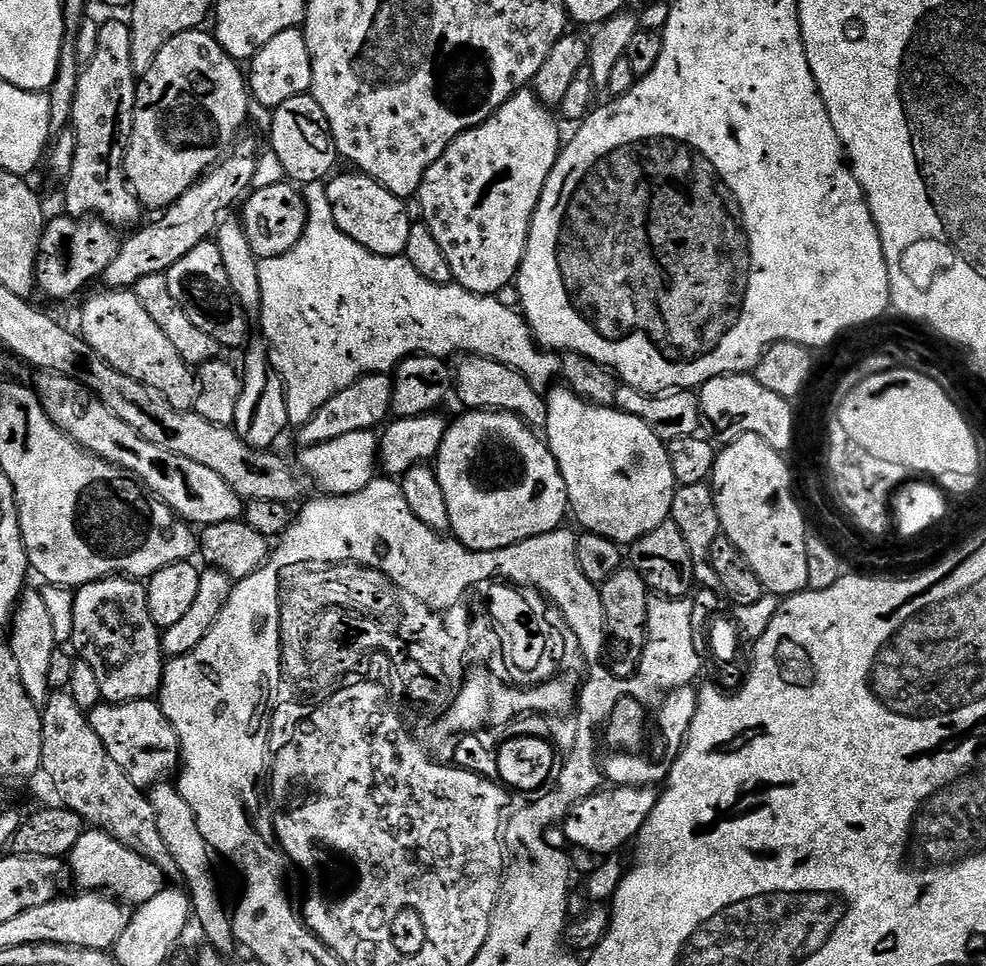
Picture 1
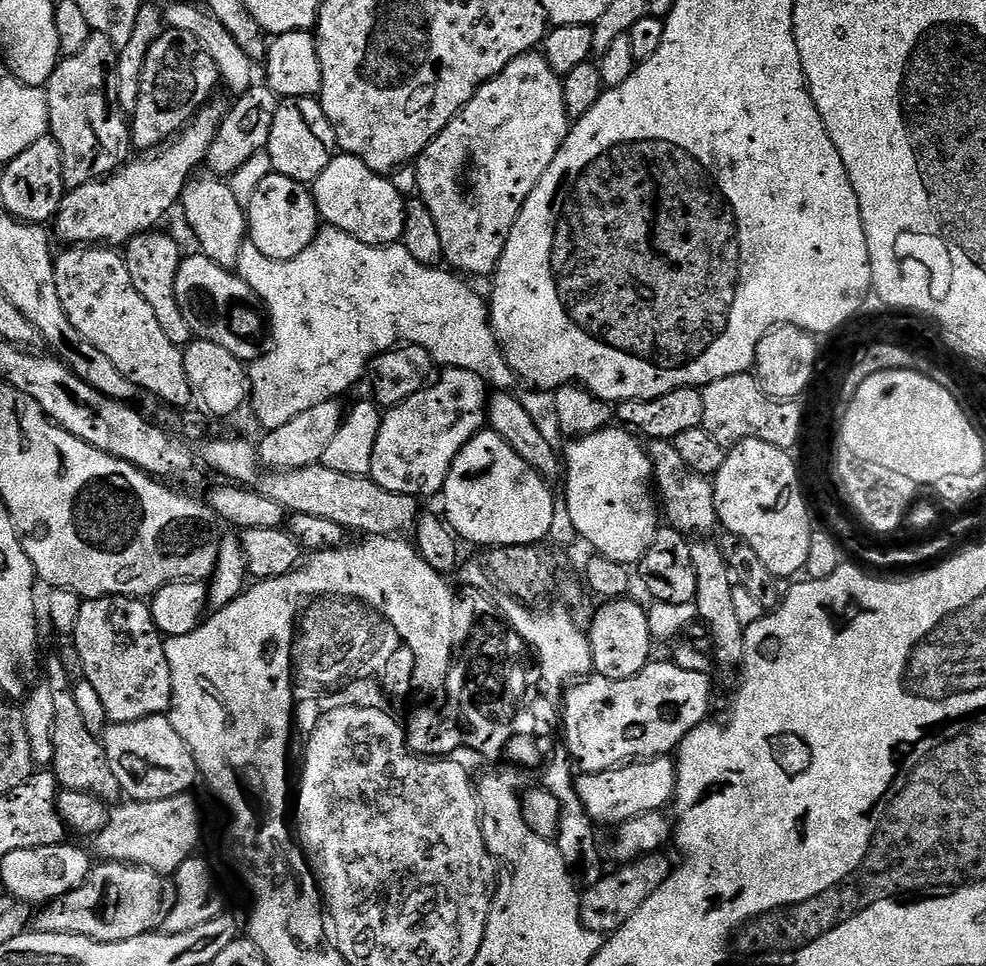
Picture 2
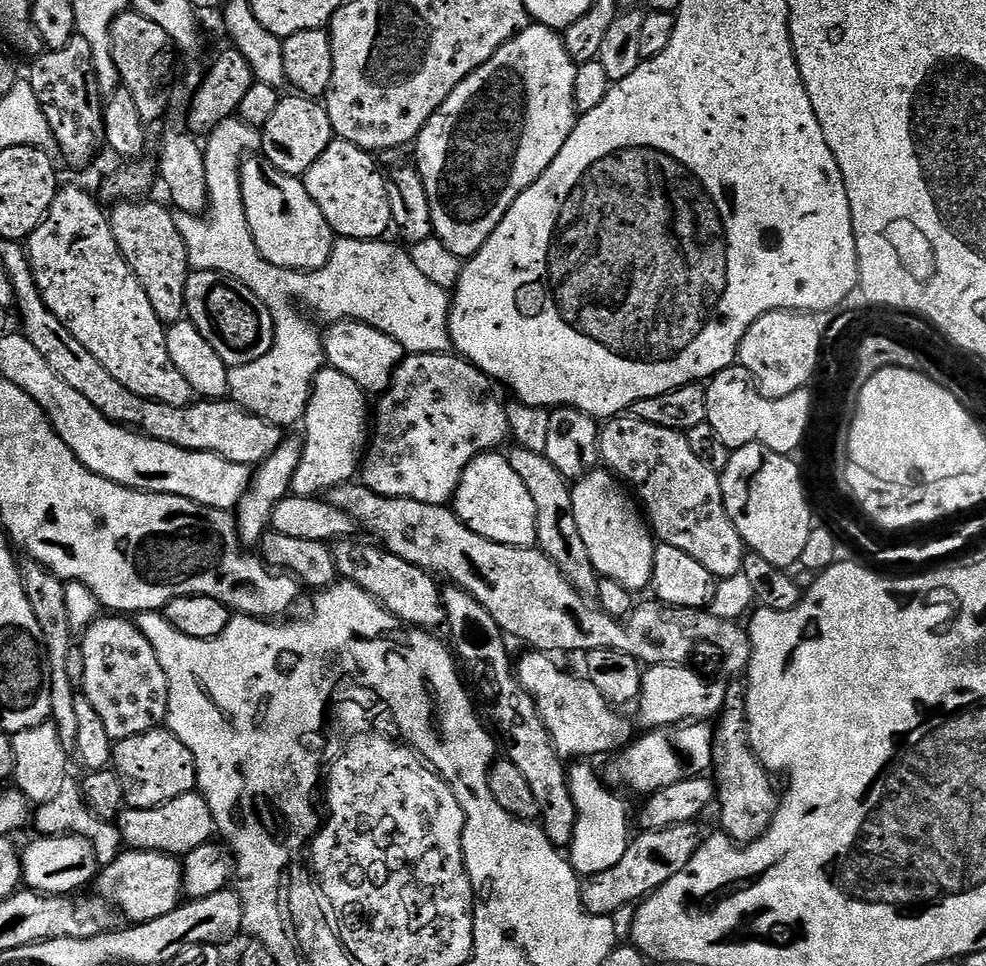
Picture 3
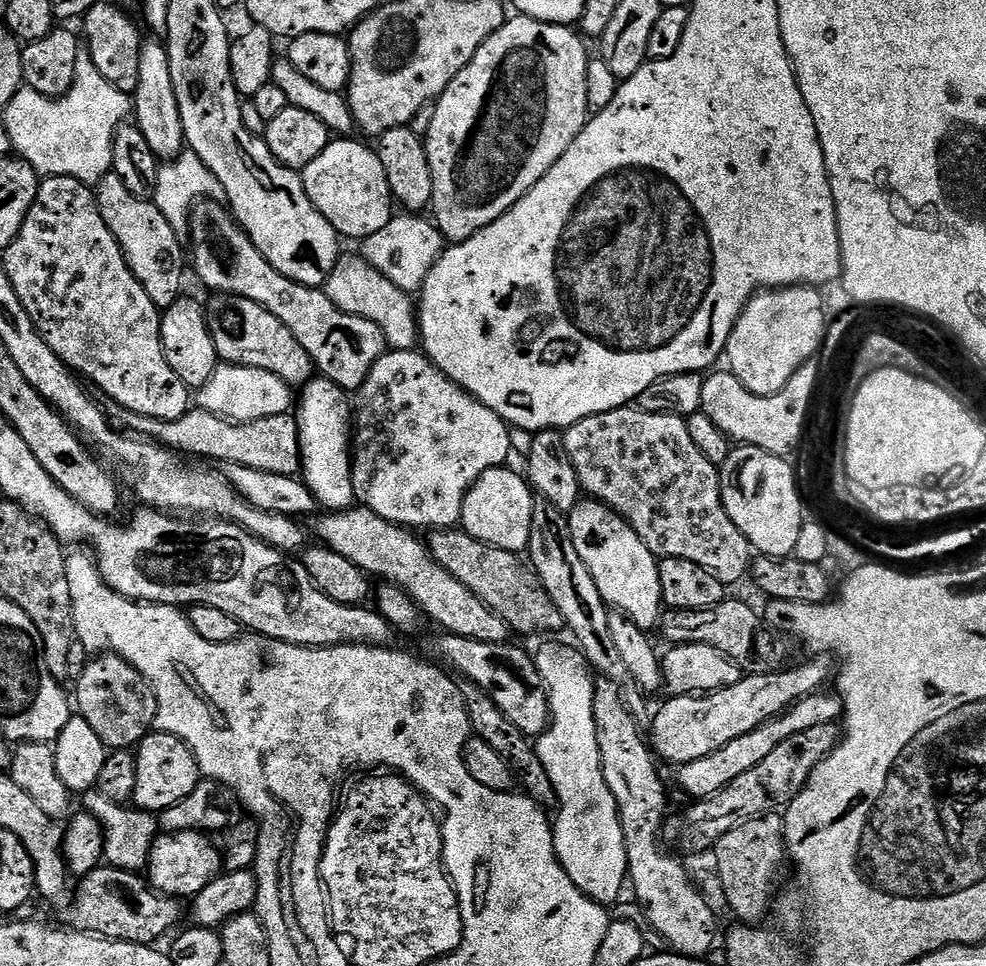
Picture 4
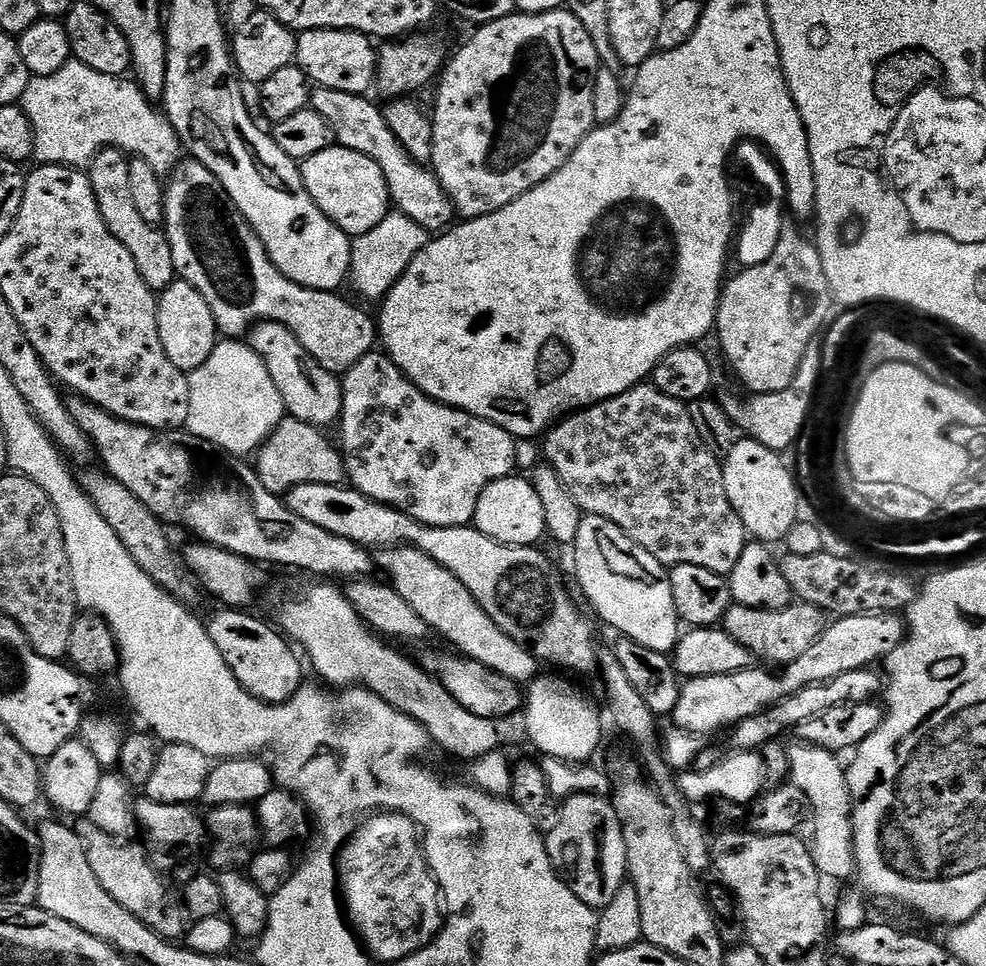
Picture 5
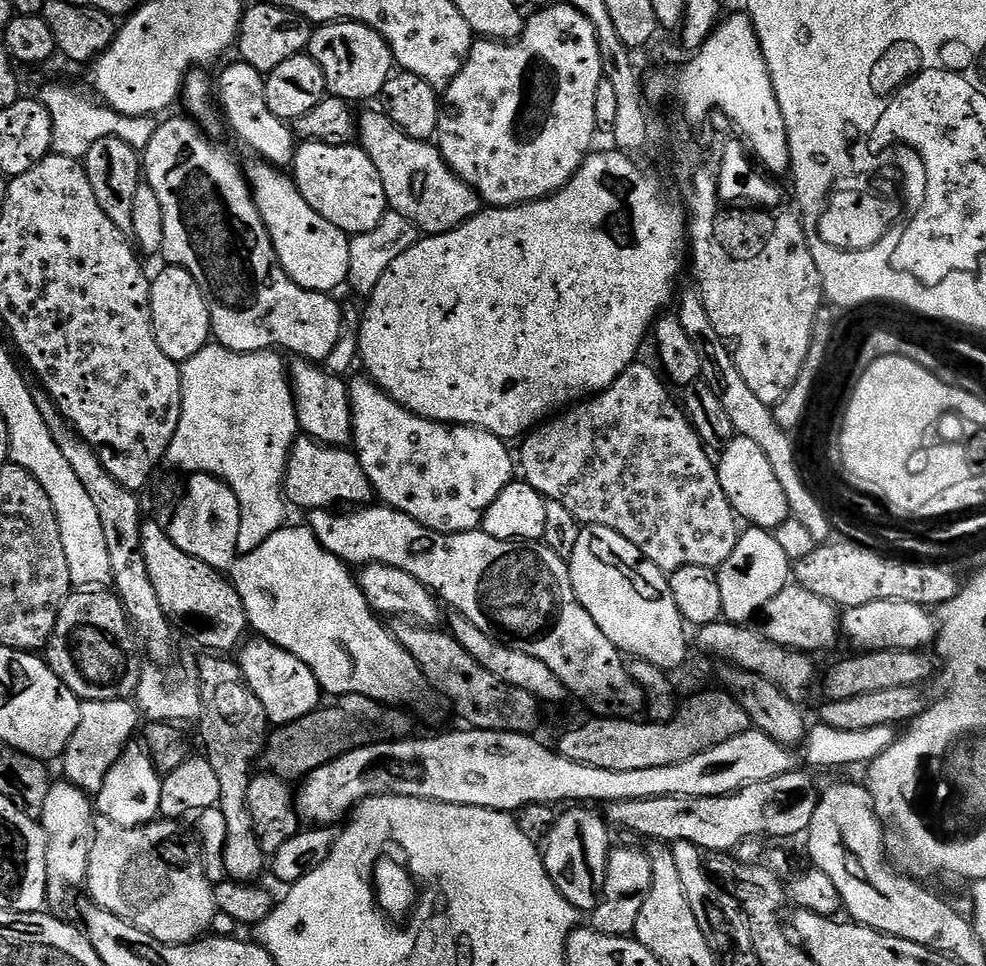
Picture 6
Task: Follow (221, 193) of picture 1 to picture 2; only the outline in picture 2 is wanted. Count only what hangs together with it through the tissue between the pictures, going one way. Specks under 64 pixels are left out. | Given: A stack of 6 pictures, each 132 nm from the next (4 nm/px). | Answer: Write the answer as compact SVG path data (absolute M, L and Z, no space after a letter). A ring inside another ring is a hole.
M264 82L253 83L246 94L235 97L208 151L207 171L213 176L230 178L235 172L247 169L256 152L263 153L268 147L270 126L274 126L274 114L278 114L280 102L281 97L276 96Z

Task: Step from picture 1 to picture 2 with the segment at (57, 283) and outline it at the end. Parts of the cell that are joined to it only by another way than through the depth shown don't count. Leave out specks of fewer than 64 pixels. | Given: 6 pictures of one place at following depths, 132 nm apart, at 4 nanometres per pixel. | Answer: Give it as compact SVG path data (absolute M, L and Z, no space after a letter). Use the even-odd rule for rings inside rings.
M213 98L196 113L191 122L185 124L172 137L171 141L159 150L152 150L147 154L140 154L140 157L137 155L135 158L129 159L123 168L110 176L105 176L103 180L95 180L86 186L67 189L54 217L54 225L56 224L56 232L54 228L55 239L57 241L59 241L58 239L65 240L63 243L68 246L123 246L129 244L138 234L153 231L159 225L156 223L172 207L175 209L179 205L184 187L188 185L189 180L199 169L196 167L199 164L201 167L207 161L210 146L214 142L228 110L229 105L227 103L223 104L219 98Z

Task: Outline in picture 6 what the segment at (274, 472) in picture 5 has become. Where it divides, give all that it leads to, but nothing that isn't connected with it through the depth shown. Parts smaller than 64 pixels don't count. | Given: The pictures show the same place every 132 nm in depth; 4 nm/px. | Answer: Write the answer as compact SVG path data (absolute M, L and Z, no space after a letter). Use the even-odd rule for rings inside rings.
M297 435L288 452L288 465L284 471L284 499L289 505L303 510L313 508L339 509L341 506L368 506L373 503L374 493L370 478L366 478L366 470L362 470L362 462L355 451L344 446L319 444L311 436Z

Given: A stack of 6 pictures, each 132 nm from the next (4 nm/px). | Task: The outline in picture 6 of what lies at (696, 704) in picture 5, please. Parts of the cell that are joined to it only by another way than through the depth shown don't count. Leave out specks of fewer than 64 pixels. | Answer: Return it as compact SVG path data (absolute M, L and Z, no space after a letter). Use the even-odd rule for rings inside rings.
M870 602L866 606L845 608L842 612L842 636L860 652L884 650L924 650L935 641L938 620L929 609L914 602ZM928 644L928 645L927 645Z

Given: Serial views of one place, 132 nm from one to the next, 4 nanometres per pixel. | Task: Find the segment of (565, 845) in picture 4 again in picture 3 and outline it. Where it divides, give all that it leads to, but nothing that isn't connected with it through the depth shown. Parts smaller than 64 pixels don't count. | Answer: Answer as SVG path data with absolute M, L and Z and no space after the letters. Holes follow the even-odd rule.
M576 762L567 769L570 794L573 795L574 806L577 808L577 820L570 845L570 859L573 868L581 877L593 876L602 870L610 870L610 866L618 866L618 858L626 854L630 843L628 836L628 808L615 796L613 789L602 779L599 771L591 768L591 763Z

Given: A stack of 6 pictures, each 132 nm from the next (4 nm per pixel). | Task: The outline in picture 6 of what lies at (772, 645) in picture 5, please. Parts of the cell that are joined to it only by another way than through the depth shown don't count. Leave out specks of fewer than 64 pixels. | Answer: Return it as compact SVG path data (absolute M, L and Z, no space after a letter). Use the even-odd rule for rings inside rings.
M795 582L789 583L766 602L762 619L762 631L767 640L805 654L817 654L830 647L842 632L842 616L836 605L826 602L826 598L818 598L818 594L810 594L810 590L802 590Z

